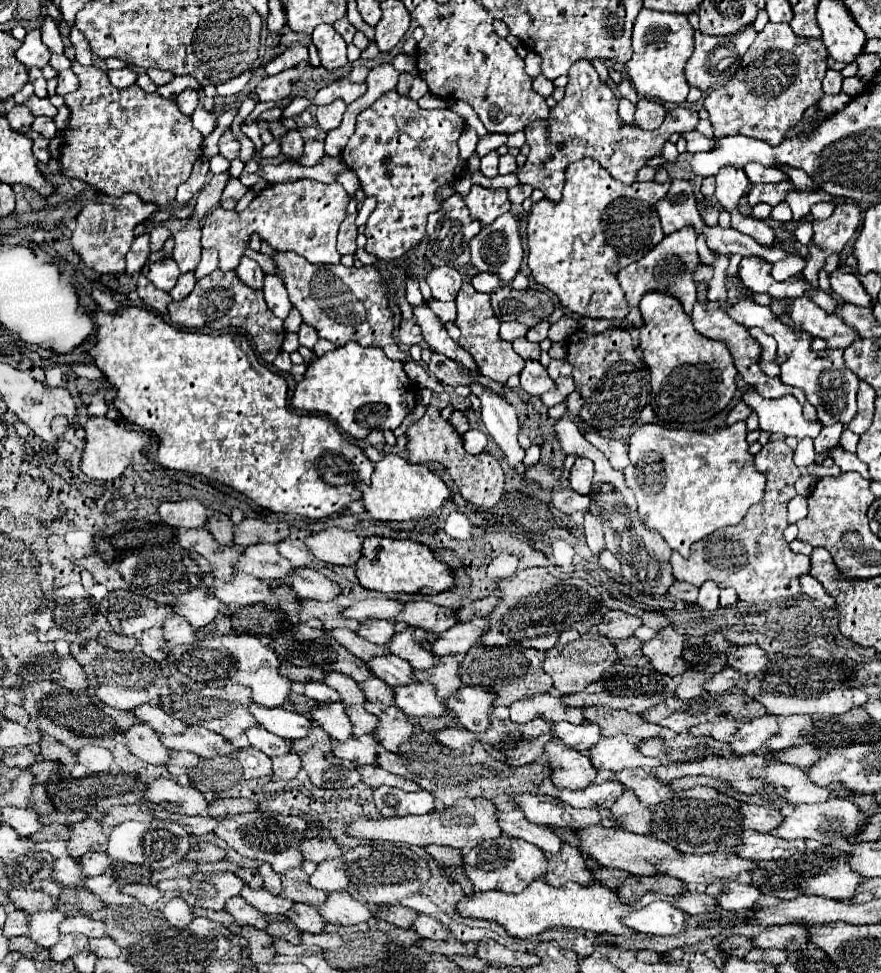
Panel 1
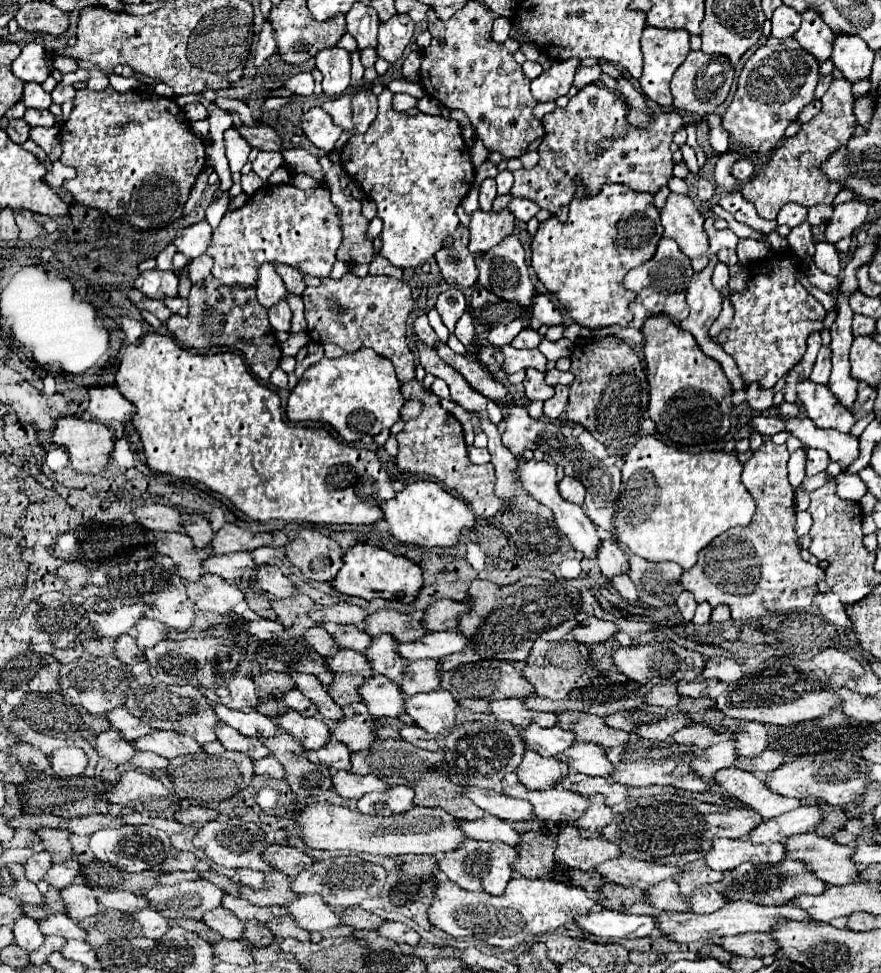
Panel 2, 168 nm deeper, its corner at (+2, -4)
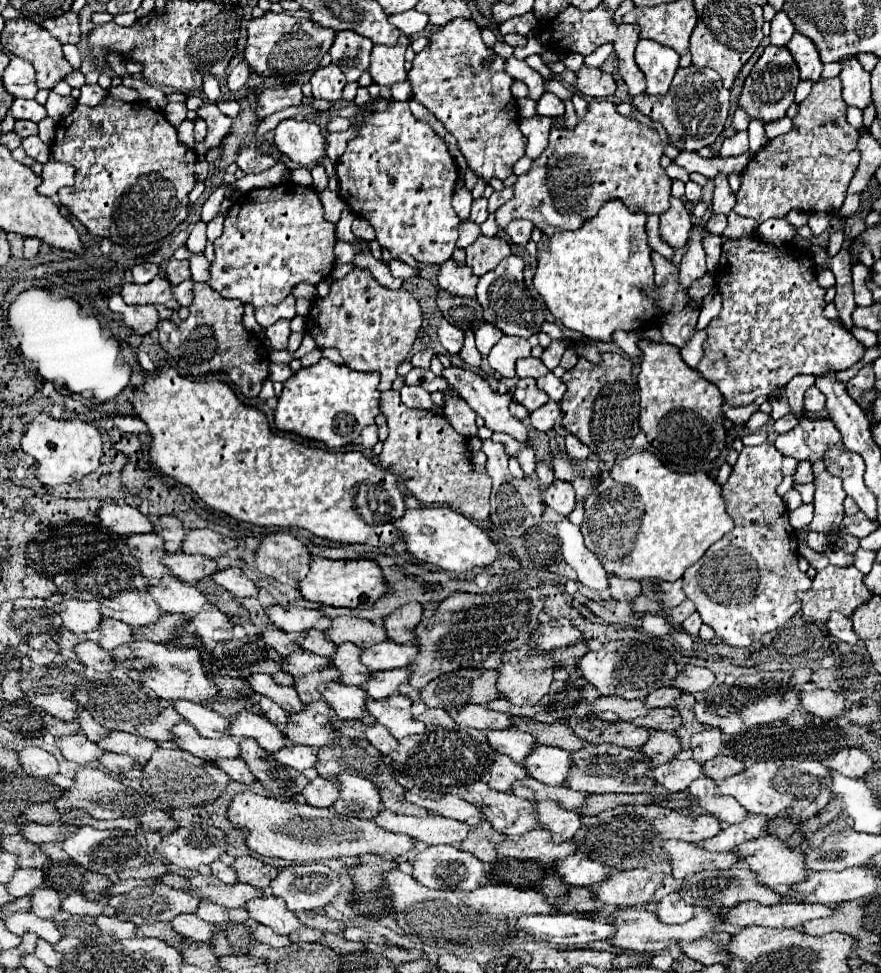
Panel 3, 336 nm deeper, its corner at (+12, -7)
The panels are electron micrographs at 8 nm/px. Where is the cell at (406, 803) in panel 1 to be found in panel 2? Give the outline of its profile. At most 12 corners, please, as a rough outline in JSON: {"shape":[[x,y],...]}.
{"shape":[[394,785],[358,801],[366,815],[406,813],[414,807],[414,789]]}

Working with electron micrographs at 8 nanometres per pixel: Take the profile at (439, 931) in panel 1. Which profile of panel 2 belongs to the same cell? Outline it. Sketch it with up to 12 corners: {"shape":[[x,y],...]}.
{"shape":[[384,923],[380,935],[418,945],[420,935],[404,923]]}

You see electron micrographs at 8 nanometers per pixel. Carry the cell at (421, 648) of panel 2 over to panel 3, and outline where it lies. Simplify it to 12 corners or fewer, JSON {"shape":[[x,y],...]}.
{"shape":[[386,642],[364,648],[360,660],[370,672],[406,668],[416,644]]}

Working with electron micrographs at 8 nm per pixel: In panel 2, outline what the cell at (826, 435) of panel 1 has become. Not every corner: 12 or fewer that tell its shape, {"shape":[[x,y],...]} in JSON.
{"shape":[[808,449],[806,475],[824,471],[830,457],[822,449]]}

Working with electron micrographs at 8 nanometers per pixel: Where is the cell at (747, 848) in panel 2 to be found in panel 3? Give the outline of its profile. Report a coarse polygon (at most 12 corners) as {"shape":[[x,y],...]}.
{"shape":[[682,840],[664,842],[674,878],[738,864],[734,852],[708,852]]}

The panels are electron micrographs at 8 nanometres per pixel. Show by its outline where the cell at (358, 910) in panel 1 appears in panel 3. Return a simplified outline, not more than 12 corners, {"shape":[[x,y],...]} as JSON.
{"shape":[[276,896],[248,900],[252,920],[290,934],[302,926]]}

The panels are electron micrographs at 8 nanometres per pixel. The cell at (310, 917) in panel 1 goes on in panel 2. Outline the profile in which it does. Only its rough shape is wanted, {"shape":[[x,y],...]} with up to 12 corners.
{"shape":[[290,915],[266,923],[276,937],[310,941],[310,933]]}

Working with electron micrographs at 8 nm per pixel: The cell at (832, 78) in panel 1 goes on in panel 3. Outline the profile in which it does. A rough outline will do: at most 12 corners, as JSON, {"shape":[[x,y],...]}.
{"shape":[[838,78],[744,168],[734,212],[838,212],[860,162]]}

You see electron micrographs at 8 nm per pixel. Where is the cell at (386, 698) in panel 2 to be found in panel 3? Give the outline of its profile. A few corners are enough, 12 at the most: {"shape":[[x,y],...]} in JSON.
{"shape":[[326,682],[320,694],[342,720],[366,716],[360,686]]}

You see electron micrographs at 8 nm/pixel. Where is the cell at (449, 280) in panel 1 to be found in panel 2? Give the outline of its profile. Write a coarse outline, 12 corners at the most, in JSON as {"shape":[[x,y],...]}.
{"shape":[[450,285],[436,299],[444,325],[454,323],[466,311],[462,289]]}

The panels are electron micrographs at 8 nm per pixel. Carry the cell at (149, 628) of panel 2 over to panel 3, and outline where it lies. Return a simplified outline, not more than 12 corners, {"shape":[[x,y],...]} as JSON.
{"shape":[[120,620],[100,622],[98,644],[112,650],[132,640],[132,628]]}

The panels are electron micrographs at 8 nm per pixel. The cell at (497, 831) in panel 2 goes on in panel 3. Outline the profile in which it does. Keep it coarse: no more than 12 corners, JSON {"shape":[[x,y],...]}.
{"shape":[[380,810],[380,828],[424,844],[460,846],[472,830],[442,816]]}

